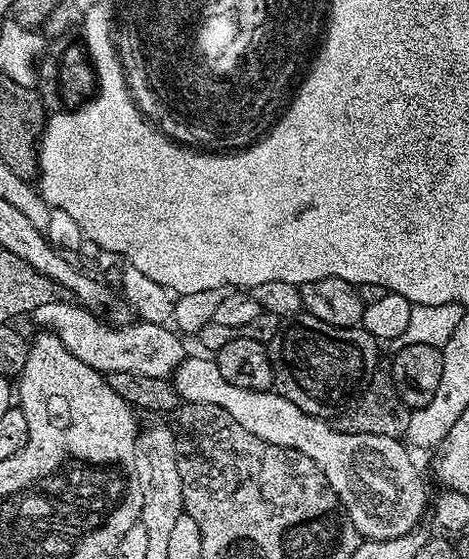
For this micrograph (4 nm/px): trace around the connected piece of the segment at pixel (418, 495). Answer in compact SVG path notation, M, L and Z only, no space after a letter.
M202 356L206 358L187 358L180 363L177 370L172 375L174 387L178 389L179 399L188 402L199 402L200 404L216 404L216 408L224 408L224 412L228 412L228 416L233 416L243 428L248 428L248 432L252 432L256 436L260 436L260 440L268 440L268 444L280 444L284 448L292 448L296 452L304 452L304 456L308 456L308 460L316 460L316 464L320 468L320 472L324 472L324 476L328 476L328 484L332 484L332 492L336 492L336 496L340 500L340 504L346 509L346 515L352 520L352 524L357 528L359 535L363 539L371 542L383 542L384 540L405 539L405 534L410 534L418 526L418 521L422 518L422 513L427 513L428 498L426 502L426 486L422 483L422 478L418 475L418 470L414 467L414 462L410 459L411 451L399 439L389 438L388 436L368 436L367 434L342 434L329 421L321 418L314 418L308 412L304 412L300 408L296 408L296 404L292 404L284 395L265 390L264 392L248 392L248 388L236 388L236 384L228 384L228 380L224 380L224 376L220 376L220 368L213 360L213 357Z

